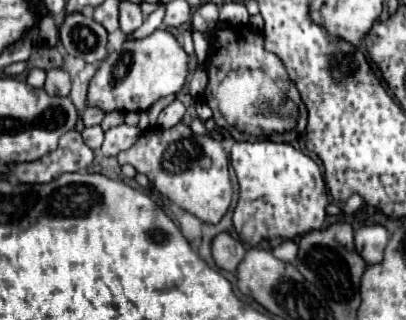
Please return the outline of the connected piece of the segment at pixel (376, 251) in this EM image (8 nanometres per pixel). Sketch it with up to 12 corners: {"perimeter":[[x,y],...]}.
{"perimeter":[[382,224],[362,226],[356,248],[368,264],[378,264],[388,244]]}

